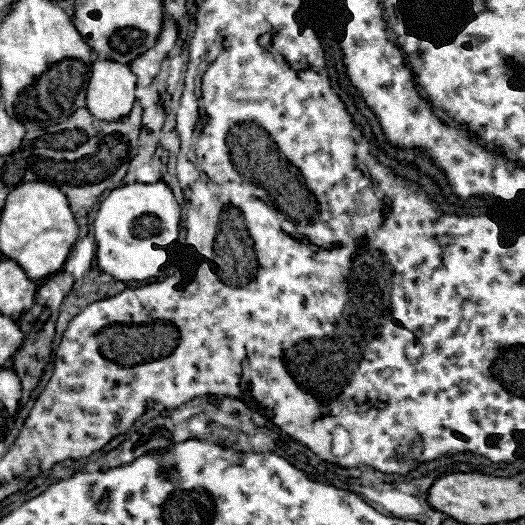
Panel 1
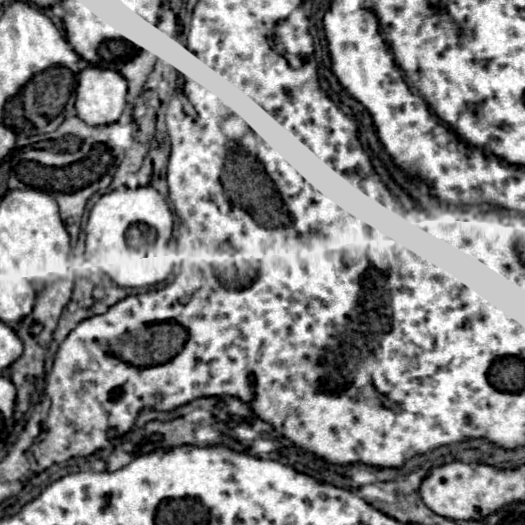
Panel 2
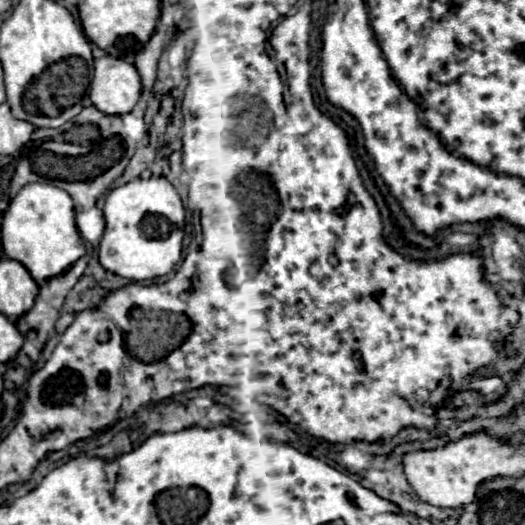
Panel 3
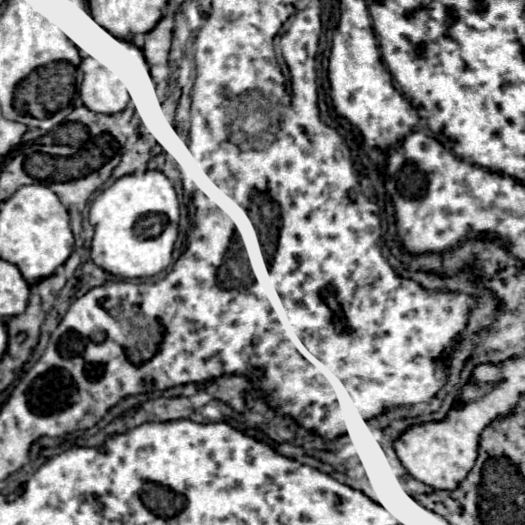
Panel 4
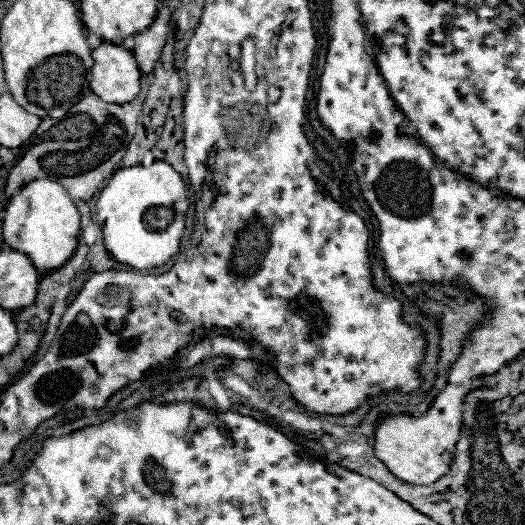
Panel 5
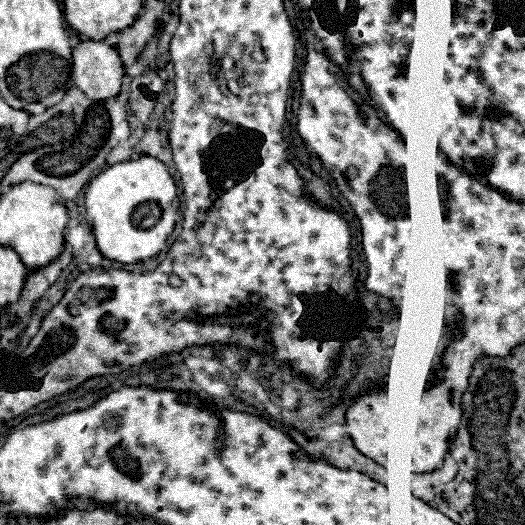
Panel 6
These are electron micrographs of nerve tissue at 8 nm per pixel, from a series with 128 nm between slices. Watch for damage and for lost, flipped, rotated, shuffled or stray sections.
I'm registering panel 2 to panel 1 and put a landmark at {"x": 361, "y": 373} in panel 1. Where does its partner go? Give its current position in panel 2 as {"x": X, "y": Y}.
{"x": 363, "y": 378}

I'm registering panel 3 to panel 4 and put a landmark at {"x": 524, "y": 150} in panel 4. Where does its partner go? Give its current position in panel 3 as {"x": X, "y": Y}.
{"x": 516, "y": 151}

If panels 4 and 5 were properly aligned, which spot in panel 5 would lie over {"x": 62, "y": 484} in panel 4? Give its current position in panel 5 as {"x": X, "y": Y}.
{"x": 70, "y": 478}

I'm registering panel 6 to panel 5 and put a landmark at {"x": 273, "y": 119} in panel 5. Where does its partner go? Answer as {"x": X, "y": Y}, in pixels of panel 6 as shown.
{"x": 258, "y": 118}

